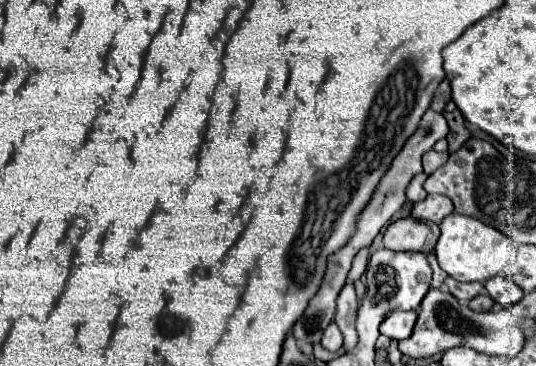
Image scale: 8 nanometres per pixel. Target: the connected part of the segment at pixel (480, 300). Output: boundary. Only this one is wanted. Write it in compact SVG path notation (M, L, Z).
M482 293L482 295L474 297L474 299L468 303L468 307L472 307L474 311L490 311L490 309L492 309L492 305L494 305L494 301L492 301L486 293Z

